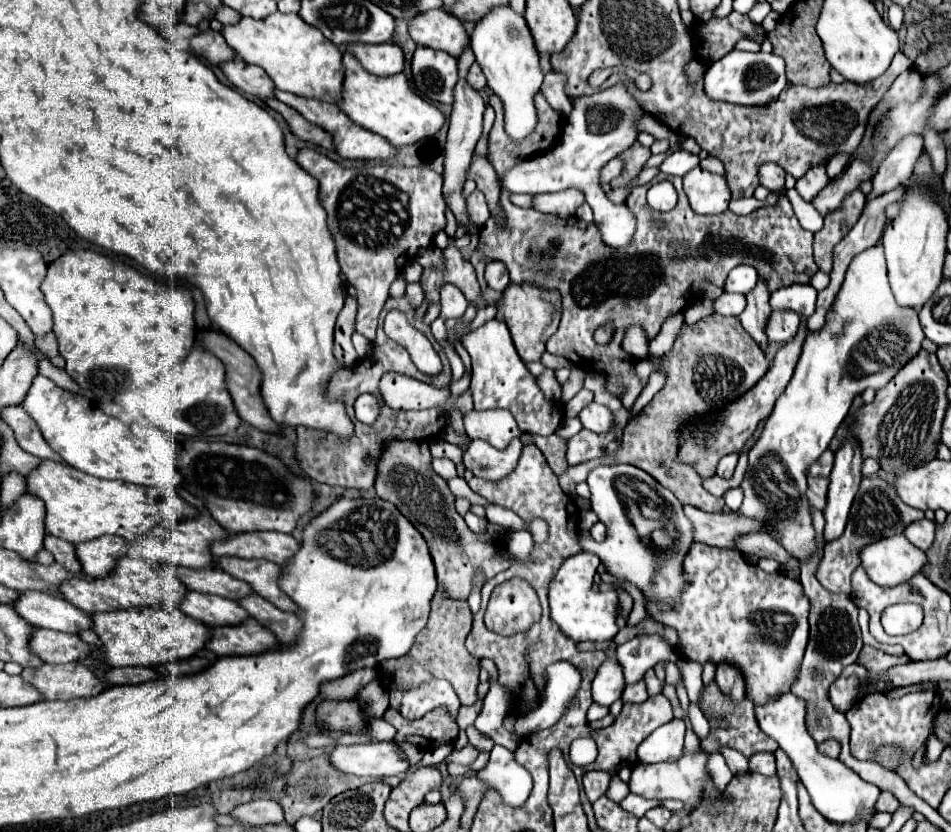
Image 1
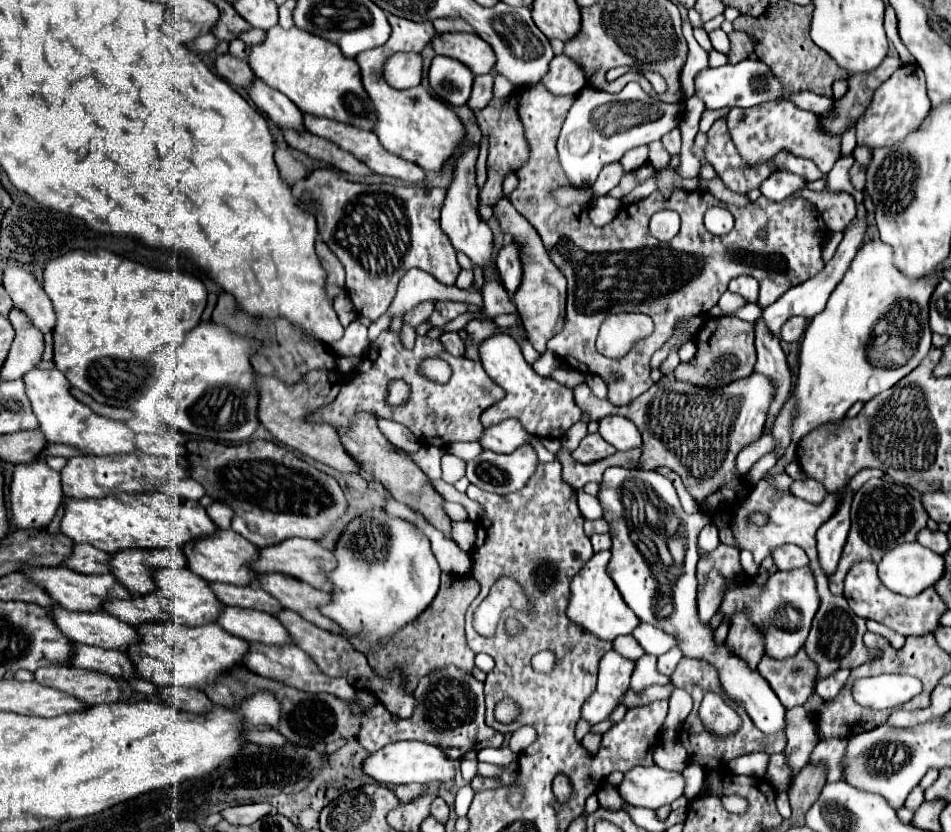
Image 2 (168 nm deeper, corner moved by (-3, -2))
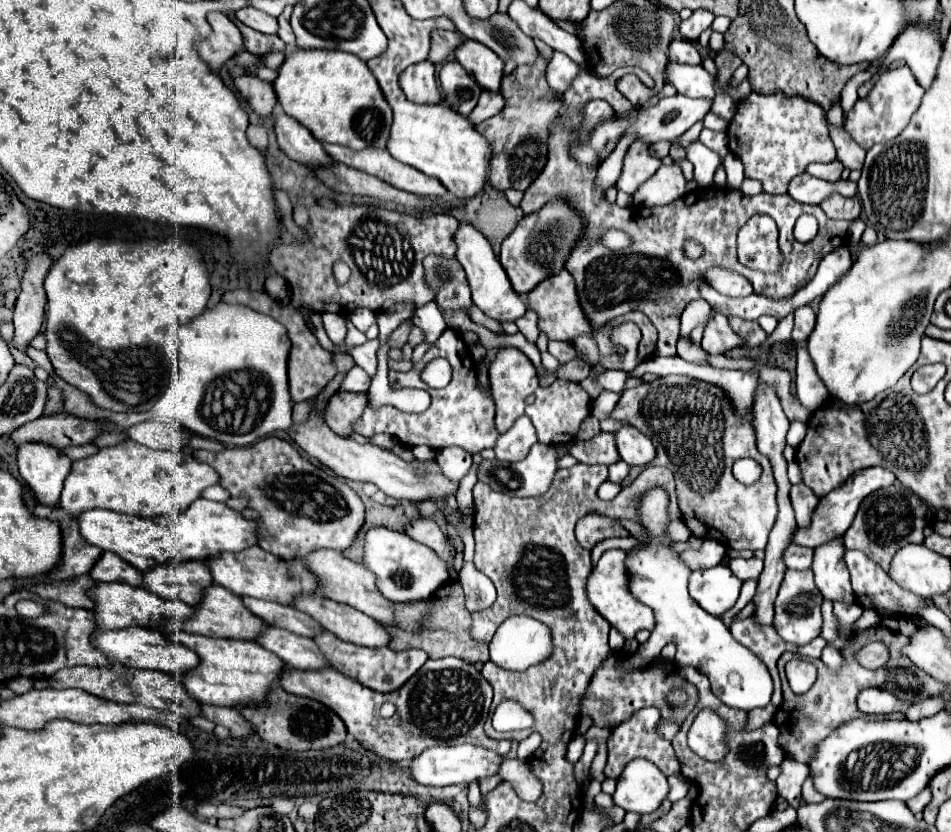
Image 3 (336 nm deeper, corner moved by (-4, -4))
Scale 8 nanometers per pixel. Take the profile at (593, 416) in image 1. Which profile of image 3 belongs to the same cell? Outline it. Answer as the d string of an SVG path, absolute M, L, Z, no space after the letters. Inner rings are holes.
M622 426L614 432L620 458L630 466L646 466L656 456L654 444L636 428Z

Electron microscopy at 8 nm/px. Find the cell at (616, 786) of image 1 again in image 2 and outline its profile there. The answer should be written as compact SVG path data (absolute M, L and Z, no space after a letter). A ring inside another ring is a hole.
M605 784L597 790L597 798L599 798L599 806L607 808L607 810L621 810L621 806L625 804L623 798L619 796L619 790L609 784Z

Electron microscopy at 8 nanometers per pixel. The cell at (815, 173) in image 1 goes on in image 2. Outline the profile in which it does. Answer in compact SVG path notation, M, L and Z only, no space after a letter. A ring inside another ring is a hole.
M787 100L763 102L753 108L731 110L727 116L727 124L729 124L731 140L737 146L741 158L747 162L747 166L771 162L777 152L786 149L797 156L817 160L819 170L825 170L827 174L841 156L841 136L833 136L825 132L819 124L819 116L801 110Z

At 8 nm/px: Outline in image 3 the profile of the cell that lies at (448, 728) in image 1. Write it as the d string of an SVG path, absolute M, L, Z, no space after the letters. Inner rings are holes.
M460 658L428 660L400 688L400 692L392 692L386 696L354 682L352 678L332 668L298 670L286 666L286 670L278 676L278 684L290 694L326 704L344 720L348 732L358 740L360 746L386 760L412 760L422 750L444 744L476 744L506 756L512 744L510 740L492 740L484 734L484 722L488 718L492 702L492 686L472 664L466 664ZM384 700L390 700L398 706L392 718L380 716L380 706Z

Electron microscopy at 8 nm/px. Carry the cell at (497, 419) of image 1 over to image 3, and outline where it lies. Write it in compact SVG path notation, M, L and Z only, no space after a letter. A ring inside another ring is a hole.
M520 416L514 426L500 434L494 446L496 458L498 460L506 460L506 462L518 462L524 460L528 450L538 442L536 430L532 426L532 422L528 420L528 416Z

